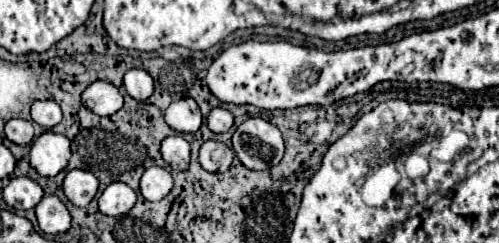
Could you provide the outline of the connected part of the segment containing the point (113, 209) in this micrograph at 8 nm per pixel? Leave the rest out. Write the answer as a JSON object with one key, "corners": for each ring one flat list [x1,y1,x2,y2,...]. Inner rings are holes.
{"corners":[[112,183,108,185,98,201,100,213,108,215,108,217,118,217,118,215,126,215,134,205,136,205,136,191,124,183]]}

